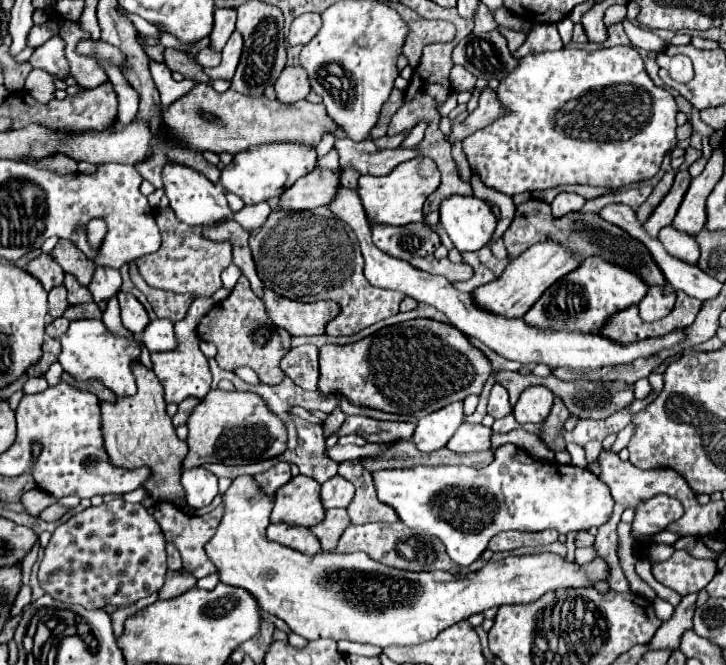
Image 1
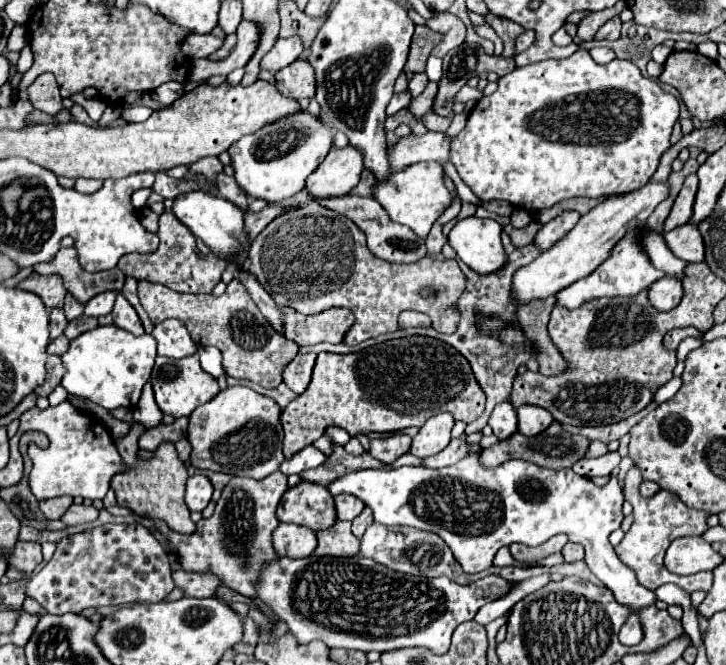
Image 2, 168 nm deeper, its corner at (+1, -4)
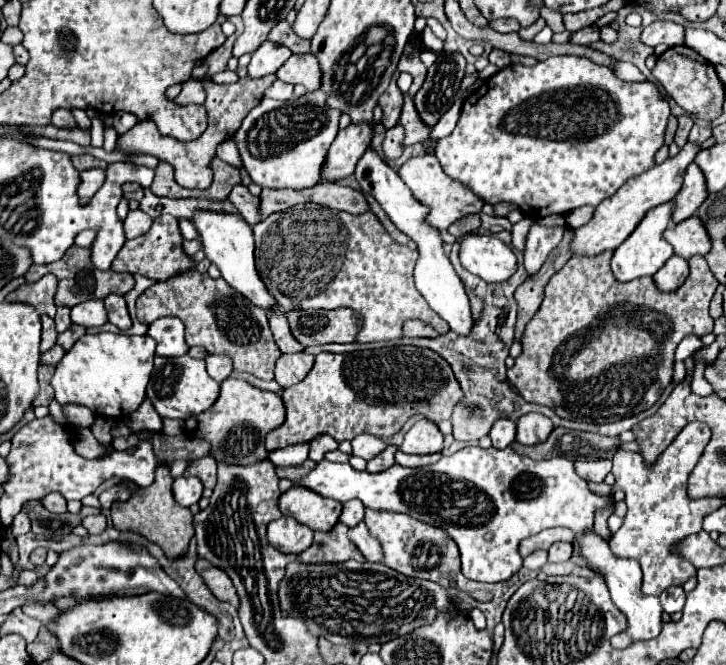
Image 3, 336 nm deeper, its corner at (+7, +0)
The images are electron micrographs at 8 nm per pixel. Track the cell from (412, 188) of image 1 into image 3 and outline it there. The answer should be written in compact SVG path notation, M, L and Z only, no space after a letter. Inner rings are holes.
M419 155L409 159L401 169L399 169L399 177L407 183L407 187L413 191L413 195L427 207L431 207L431 213L427 215L427 223L437 227L439 231L445 231L449 225L453 225L455 221L459 221L465 215L473 215L479 213L481 207L485 205L481 201L481 197L473 195L473 191L467 185L461 185L459 181L453 181L451 177L447 177L437 161L435 155Z

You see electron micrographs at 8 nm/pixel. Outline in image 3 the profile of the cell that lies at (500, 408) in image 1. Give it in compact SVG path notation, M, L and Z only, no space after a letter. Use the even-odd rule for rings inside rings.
M511 419L495 421L489 437L493 441L493 447L497 447L497 449L509 447L515 441L515 423Z

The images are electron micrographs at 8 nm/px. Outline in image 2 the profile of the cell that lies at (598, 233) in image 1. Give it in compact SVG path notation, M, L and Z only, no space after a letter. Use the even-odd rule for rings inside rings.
M531 221L529 225L521 227L521 229L515 229L515 227L503 227L507 231L507 235L511 237L511 243L515 247L527 247L535 241L535 233L539 233L543 225L539 221Z

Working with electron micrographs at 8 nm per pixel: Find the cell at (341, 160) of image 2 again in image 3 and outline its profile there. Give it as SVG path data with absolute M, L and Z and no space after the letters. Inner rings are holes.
M349 125L347 129L341 129L337 139L333 141L325 167L323 167L323 179L343 179L355 171L357 161L363 157L365 149L371 145L373 139L373 125Z

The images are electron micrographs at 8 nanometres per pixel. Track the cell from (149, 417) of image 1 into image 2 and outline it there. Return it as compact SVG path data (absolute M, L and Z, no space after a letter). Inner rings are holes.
M131 423L131 429L123 437L115 437L117 451L127 465L127 471L117 473L111 479L111 487L117 495L117 503L121 507L129 507L139 515L147 515L149 519L163 519L173 531L179 533L193 533L195 523L189 519L189 509L185 505L185 483L187 483L187 467L179 459L177 449L171 441L159 445L153 451L151 459L139 459L139 437L145 433L145 425Z

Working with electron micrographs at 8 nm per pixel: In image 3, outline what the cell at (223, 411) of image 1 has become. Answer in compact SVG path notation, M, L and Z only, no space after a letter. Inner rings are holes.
M229 377L221 383L221 395L217 403L205 413L197 415L197 421L199 427L195 431L195 437L211 443L211 457L215 461L249 465L267 459L267 451L263 445L265 435L285 423L285 405L279 393L261 391L243 379Z

